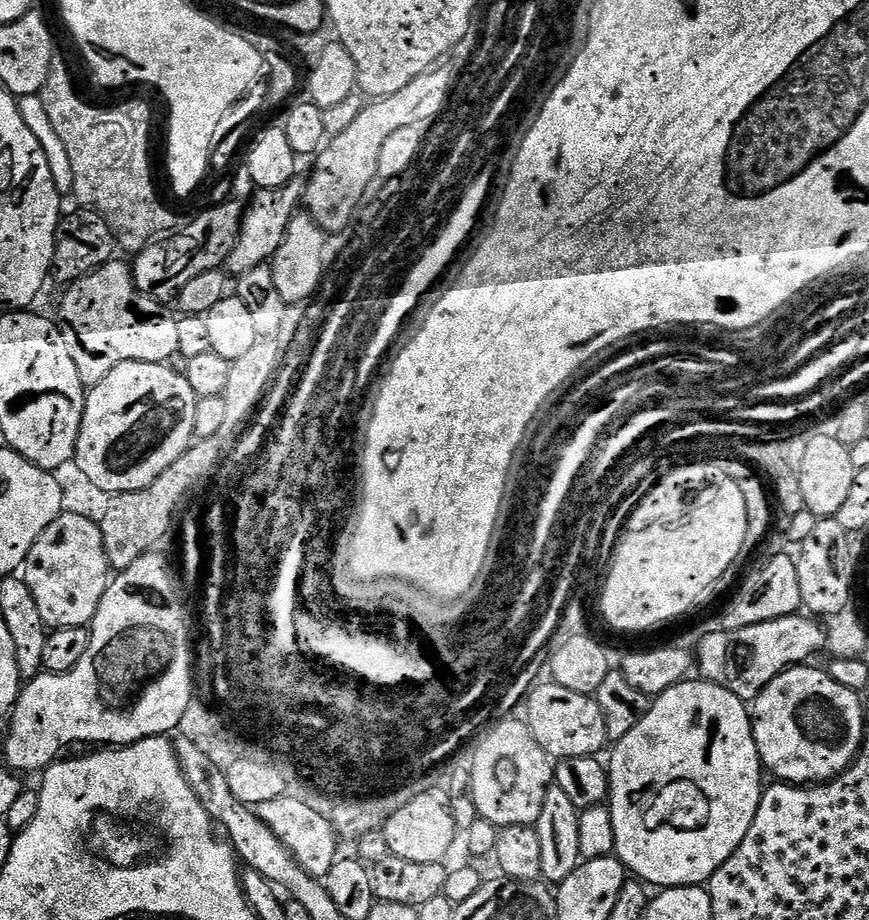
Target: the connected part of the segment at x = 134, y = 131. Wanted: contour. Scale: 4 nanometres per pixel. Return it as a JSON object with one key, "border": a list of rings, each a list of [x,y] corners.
{"border":[[[53,55],[50,62],[50,78],[46,78],[43,90],[46,102],[46,114],[50,114],[50,122],[54,122],[54,130],[58,130],[58,138],[62,138],[62,146],[66,146],[66,154],[70,154],[70,166],[74,166],[73,197],[81,200],[85,209],[104,217],[116,235],[116,243],[129,254],[141,252],[147,244],[153,243],[165,234],[171,234],[181,227],[180,221],[162,201],[156,197],[156,188],[152,185],[152,164],[148,161],[148,135],[152,132],[152,112],[144,104],[124,104],[121,108],[99,108],[80,97],[72,76],[68,73],[68,64],[60,57]]]}

